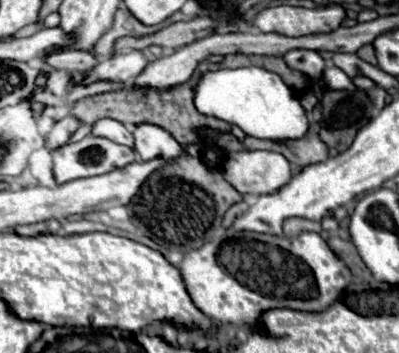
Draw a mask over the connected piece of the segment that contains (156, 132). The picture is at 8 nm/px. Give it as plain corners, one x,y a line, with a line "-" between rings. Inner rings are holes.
138,125
134,129
134,135
136,135
136,151
140,155
140,161
152,161
154,157
174,159
180,157
184,151
180,143
158,125

